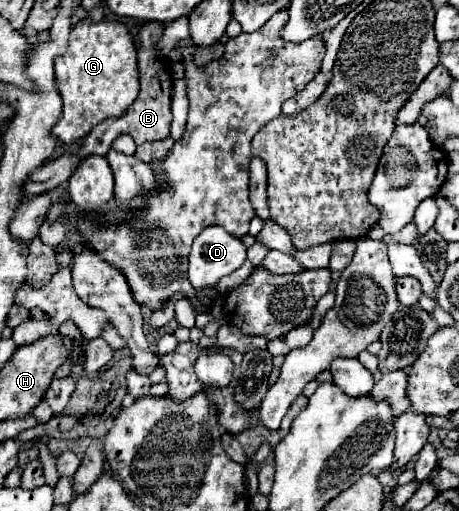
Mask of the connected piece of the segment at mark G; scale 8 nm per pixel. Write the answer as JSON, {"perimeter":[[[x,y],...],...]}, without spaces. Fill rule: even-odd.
{"perimeter":[[[81,20],[69,34],[67,54],[55,58],[55,78],[63,98],[63,116],[51,132],[65,144],[73,144],[105,118],[121,116],[139,94],[137,50],[129,30],[113,20]]]}

